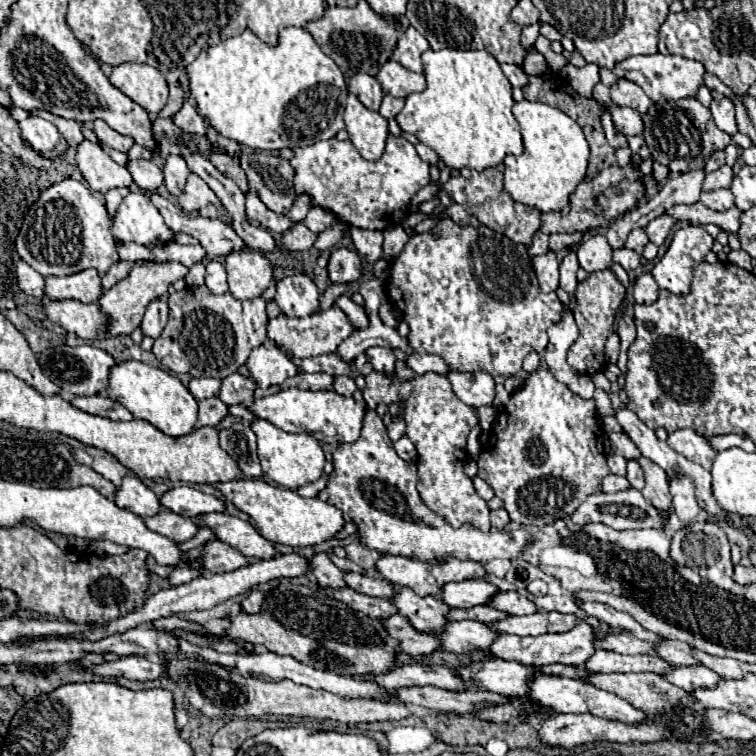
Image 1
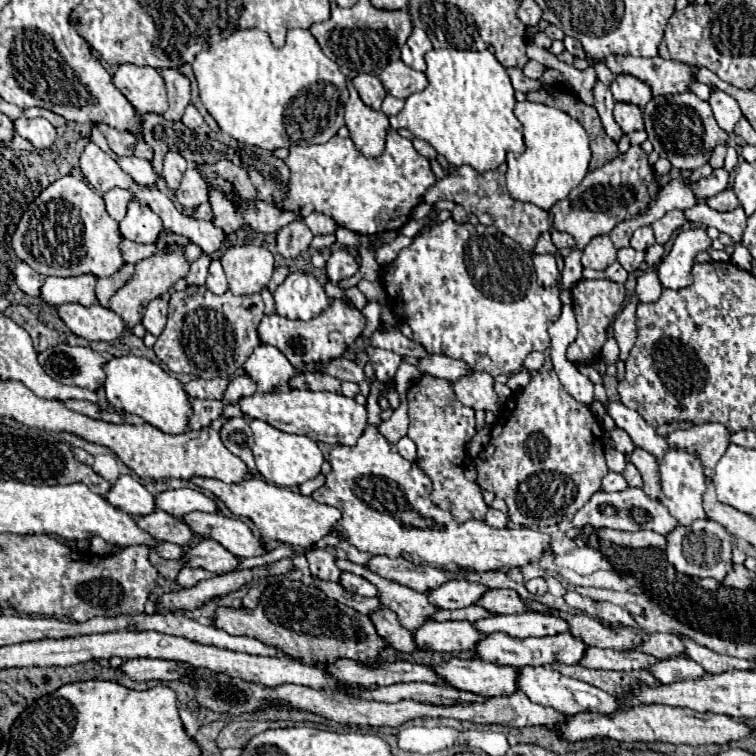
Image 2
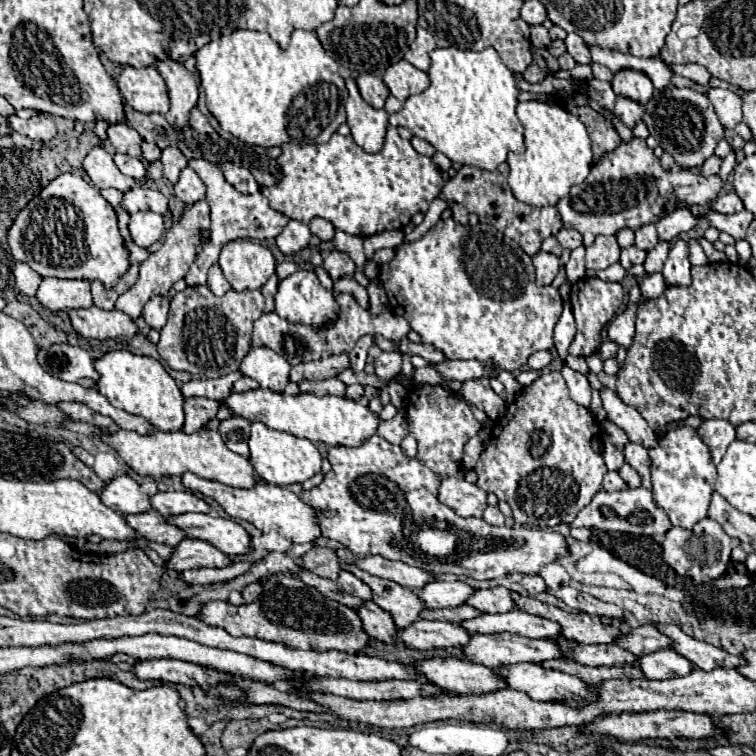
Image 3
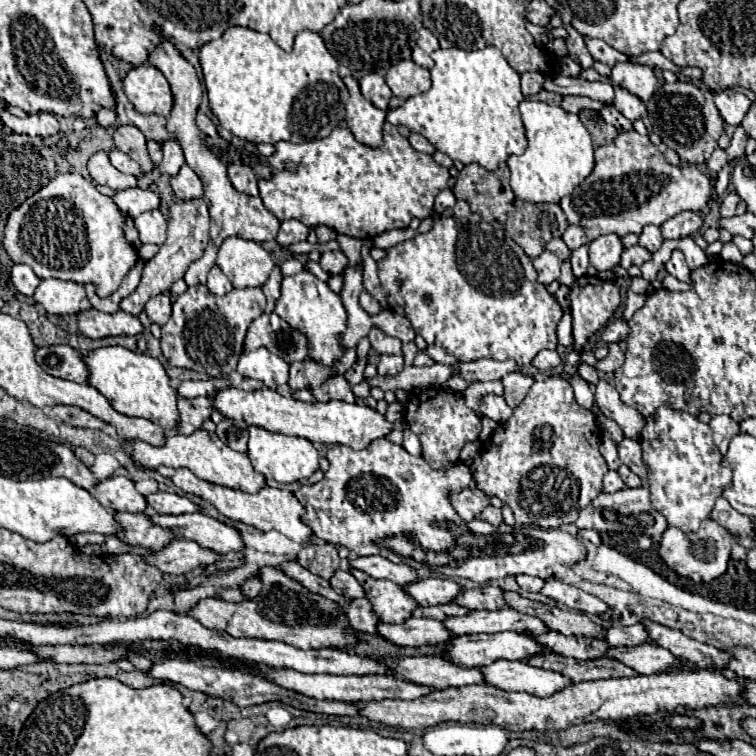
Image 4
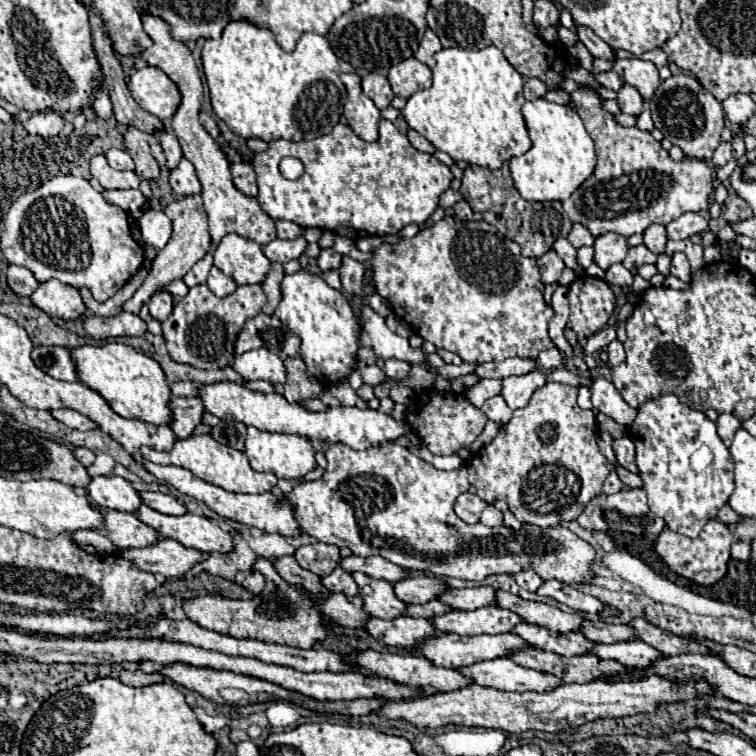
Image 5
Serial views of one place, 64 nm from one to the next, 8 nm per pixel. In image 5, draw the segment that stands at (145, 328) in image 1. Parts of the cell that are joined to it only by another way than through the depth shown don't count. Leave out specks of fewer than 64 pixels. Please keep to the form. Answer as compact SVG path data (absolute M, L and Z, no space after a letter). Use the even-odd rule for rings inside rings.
M160 290L160 292L156 292L156 294L150 298L148 308L150 308L152 318L164 322L164 320L170 316L170 312L172 312L172 296L170 296L168 292L162 292L162 290Z

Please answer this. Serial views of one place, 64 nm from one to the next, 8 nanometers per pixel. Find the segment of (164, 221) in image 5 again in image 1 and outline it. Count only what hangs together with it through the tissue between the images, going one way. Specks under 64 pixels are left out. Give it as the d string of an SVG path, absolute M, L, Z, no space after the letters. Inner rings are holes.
M130 192L118 208L112 234L118 242L136 242L154 246L158 240L172 240L174 232L166 228L160 212L152 206L146 194Z

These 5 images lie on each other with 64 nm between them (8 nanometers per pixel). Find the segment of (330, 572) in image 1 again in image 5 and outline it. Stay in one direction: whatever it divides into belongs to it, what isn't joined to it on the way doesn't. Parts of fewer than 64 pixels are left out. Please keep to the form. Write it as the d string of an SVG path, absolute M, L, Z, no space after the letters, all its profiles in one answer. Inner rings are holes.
M312 542L306 546L300 546L294 554L296 562L314 572L316 576L326 576L328 572L332 572L338 562L340 562L340 550L334 544L322 544L322 542Z

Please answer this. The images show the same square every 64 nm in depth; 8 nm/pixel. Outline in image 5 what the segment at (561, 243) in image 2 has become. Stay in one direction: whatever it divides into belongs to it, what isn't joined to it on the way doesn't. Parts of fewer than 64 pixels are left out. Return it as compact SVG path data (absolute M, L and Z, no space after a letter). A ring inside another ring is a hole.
M574 224L572 226L572 232L568 234L568 242L574 246L574 248L582 248L582 246L592 246L594 244L594 236L588 232L588 228L584 228L582 224Z

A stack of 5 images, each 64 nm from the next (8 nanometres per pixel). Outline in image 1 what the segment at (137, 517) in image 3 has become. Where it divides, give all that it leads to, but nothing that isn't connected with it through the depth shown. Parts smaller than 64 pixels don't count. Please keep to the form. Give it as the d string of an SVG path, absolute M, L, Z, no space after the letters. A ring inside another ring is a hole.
M162 508L156 516L142 518L142 520L144 520L148 530L152 530L156 534L162 534L162 536L178 542L178 544L190 540L198 532L198 526L190 518L176 516L174 512L168 512L166 508Z

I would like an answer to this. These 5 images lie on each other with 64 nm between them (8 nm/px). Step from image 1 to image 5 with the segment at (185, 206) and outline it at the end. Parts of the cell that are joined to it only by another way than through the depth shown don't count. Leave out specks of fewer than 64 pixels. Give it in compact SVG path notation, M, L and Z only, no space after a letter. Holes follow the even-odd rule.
M182 158L180 164L170 170L170 186L178 196L200 194L200 182L196 170L186 158Z

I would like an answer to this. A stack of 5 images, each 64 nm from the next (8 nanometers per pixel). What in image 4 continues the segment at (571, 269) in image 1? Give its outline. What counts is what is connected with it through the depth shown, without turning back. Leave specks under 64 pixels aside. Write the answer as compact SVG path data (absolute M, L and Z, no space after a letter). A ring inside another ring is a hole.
M580 246L578 250L572 252L572 272L574 272L574 276L576 276L576 278L584 276L588 266L590 266L590 260L588 260L588 246Z

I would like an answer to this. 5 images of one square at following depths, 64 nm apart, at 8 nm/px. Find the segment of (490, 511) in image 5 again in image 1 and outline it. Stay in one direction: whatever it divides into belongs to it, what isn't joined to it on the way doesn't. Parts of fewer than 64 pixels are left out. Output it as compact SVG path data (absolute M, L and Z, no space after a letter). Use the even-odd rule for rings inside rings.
M500 508L500 510L492 510L492 512L490 512L490 522L492 522L492 528L502 530L502 528L510 522L508 512L506 512L504 508Z

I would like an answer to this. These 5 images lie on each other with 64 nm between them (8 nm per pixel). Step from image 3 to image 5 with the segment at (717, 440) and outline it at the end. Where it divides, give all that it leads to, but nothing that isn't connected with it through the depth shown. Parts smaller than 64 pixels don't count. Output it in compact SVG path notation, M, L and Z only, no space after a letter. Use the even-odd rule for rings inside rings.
M720 414L718 420L716 420L716 424L718 424L720 438L724 440L726 446L730 446L730 444L732 444L732 438L734 438L734 434L736 434L736 430L740 428L740 420L738 420L734 414Z

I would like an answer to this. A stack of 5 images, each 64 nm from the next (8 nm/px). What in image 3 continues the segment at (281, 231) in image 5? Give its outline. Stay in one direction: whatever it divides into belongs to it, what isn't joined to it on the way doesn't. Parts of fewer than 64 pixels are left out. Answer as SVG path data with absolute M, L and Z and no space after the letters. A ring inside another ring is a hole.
M290 220L284 226L284 230L280 232L280 236L276 238L276 244L284 254L294 254L294 252L308 246L310 236L312 236L312 232L310 232L308 224L298 222L298 220Z

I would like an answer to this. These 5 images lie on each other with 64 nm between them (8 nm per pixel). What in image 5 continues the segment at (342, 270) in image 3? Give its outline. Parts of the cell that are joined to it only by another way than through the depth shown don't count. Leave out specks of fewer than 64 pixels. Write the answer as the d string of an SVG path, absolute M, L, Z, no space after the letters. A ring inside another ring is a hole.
M326 248L326 250L320 250L316 264L320 270L336 270L340 266L340 260L342 256L338 252L334 252L332 248Z

